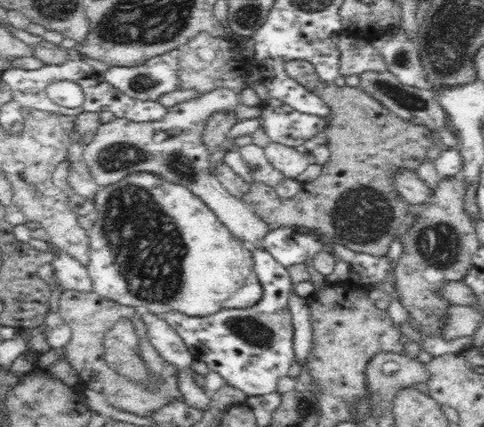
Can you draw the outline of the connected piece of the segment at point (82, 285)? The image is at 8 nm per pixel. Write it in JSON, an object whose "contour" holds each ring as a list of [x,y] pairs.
{"contour":[[[62,252],[50,264],[54,268],[53,276],[60,290],[93,291],[93,280],[90,278],[87,268],[75,258]]]}

